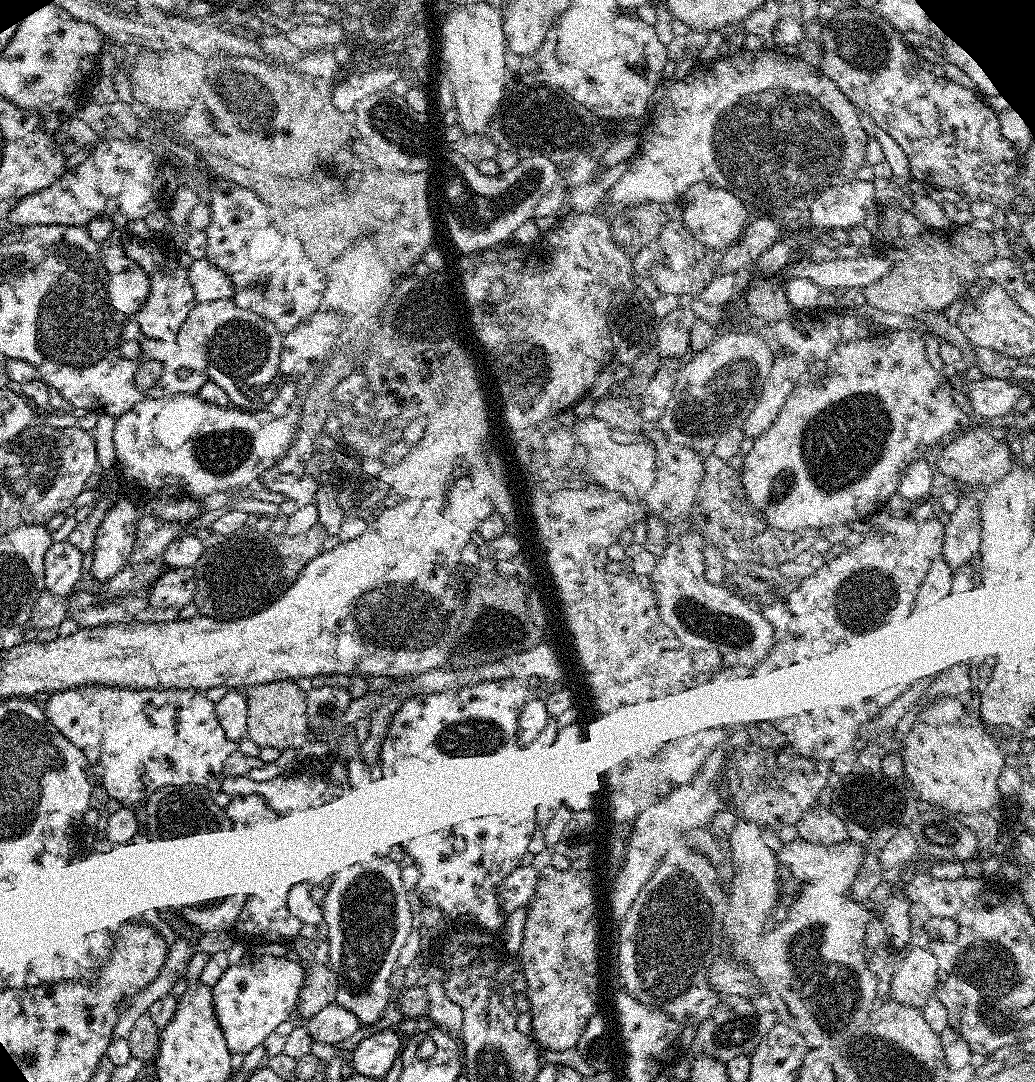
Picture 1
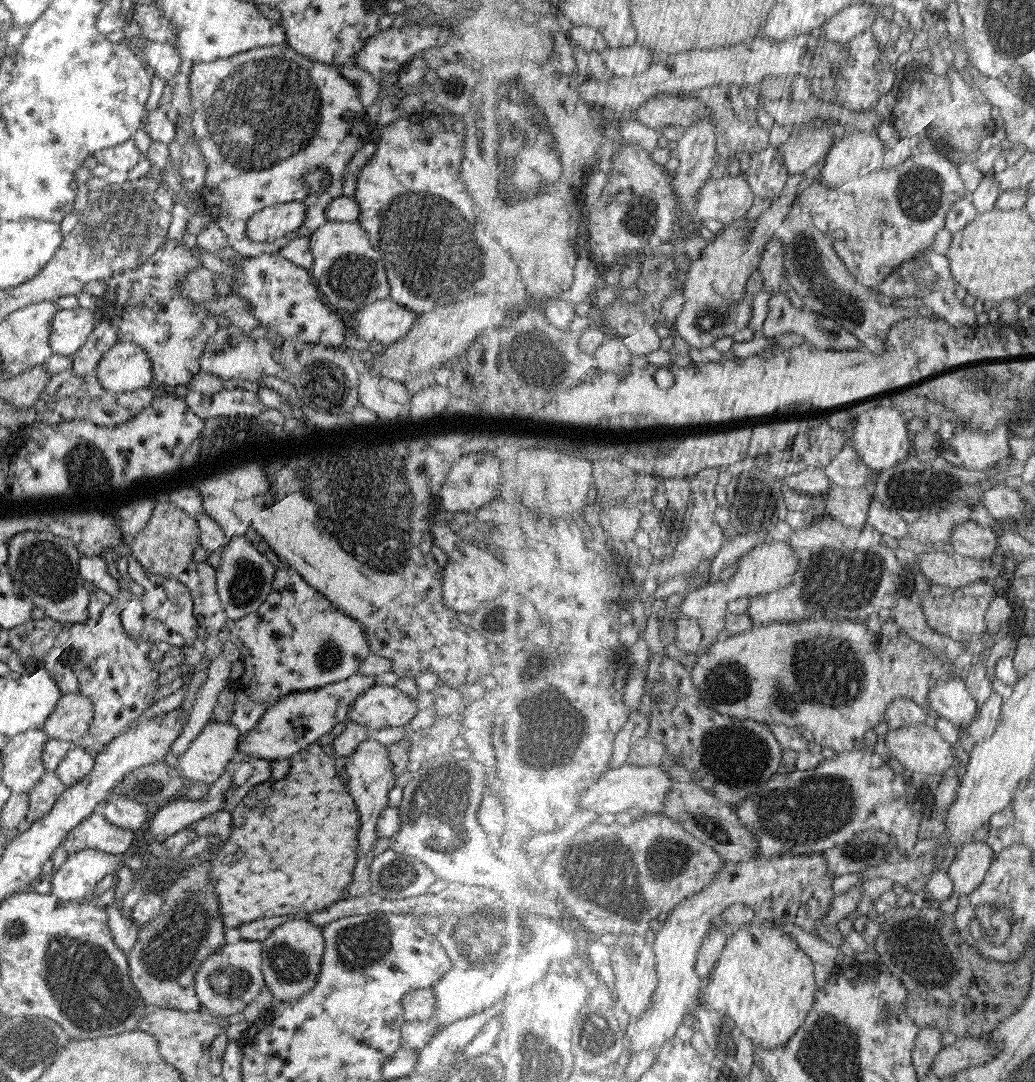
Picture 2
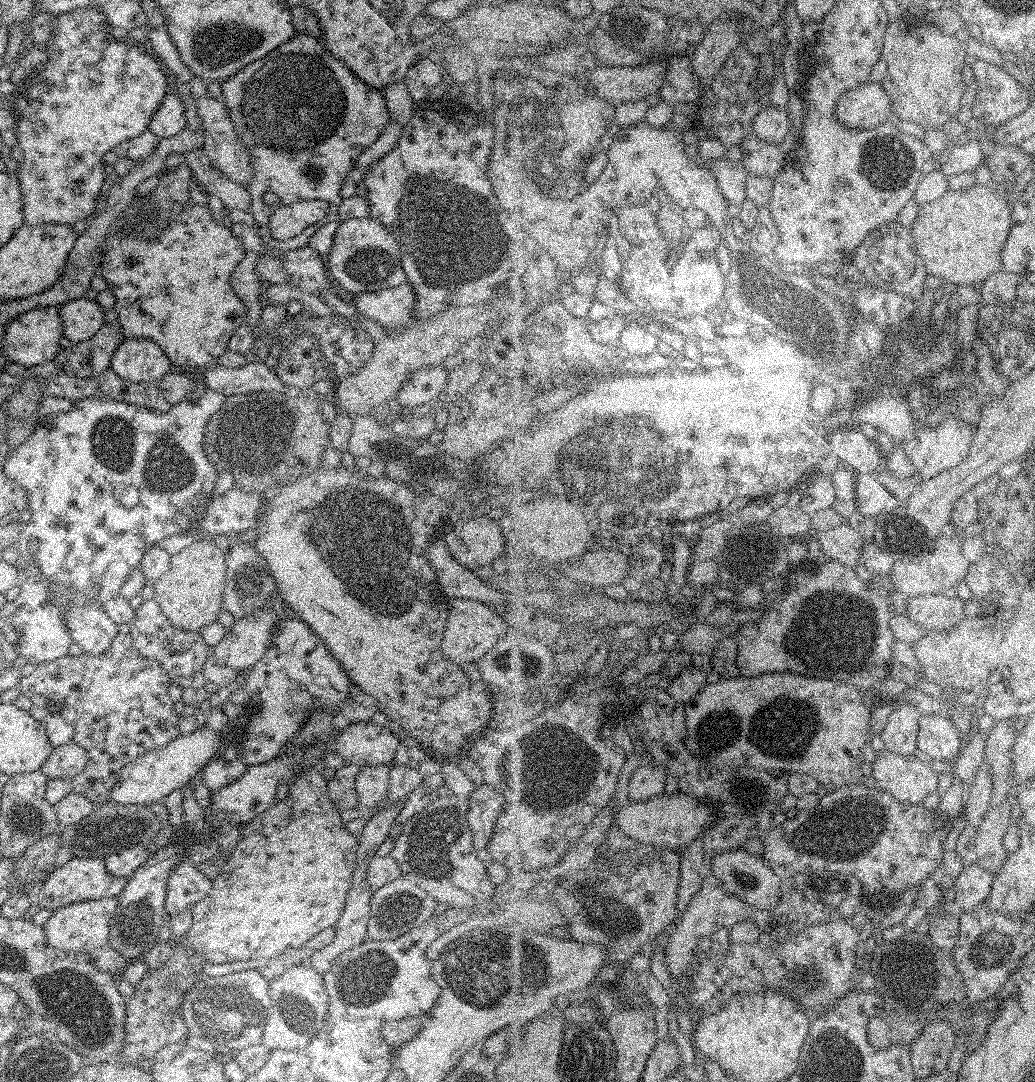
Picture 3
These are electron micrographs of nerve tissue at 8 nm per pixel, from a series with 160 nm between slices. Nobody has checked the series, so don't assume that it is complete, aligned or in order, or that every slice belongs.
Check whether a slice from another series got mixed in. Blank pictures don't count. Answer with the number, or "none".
none

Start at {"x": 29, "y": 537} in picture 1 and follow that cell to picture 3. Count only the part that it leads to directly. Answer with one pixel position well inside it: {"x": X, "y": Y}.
{"x": 33, "y": 338}

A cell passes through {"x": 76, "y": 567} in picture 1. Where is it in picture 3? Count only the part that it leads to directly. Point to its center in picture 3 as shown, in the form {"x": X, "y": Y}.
{"x": 80, "y": 319}

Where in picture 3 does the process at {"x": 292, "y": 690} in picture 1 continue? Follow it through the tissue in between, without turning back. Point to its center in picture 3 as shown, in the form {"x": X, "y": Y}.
{"x": 190, "y": 593}

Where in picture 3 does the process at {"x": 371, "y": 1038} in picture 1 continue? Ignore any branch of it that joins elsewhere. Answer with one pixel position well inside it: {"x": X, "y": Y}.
{"x": 78, "y": 879}

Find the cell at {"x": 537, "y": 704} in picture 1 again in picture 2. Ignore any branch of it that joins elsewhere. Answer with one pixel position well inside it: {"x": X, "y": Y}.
{"x": 290, "y": 725}

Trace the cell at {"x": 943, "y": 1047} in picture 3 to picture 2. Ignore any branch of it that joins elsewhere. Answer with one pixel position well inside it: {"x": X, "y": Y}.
{"x": 928, "y": 1047}

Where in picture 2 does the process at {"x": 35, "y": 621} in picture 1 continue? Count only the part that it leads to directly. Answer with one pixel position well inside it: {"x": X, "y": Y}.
{"x": 23, "y": 391}

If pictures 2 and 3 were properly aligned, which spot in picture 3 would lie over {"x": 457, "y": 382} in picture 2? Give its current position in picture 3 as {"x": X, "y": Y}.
{"x": 481, "y": 357}

